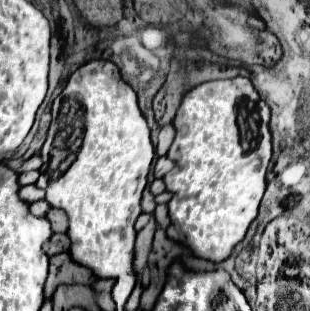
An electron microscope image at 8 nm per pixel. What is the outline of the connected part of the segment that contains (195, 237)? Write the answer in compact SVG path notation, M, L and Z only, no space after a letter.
M247 77L205 81L183 95L179 111L173 119L175 141L167 153L167 157L175 163L175 169L163 177L167 191L173 195L167 203L171 217L167 235L191 247L197 257L223 261L245 237L251 221L257 217L259 201L265 193L265 171L271 161L269 113L269 107L261 101Z

